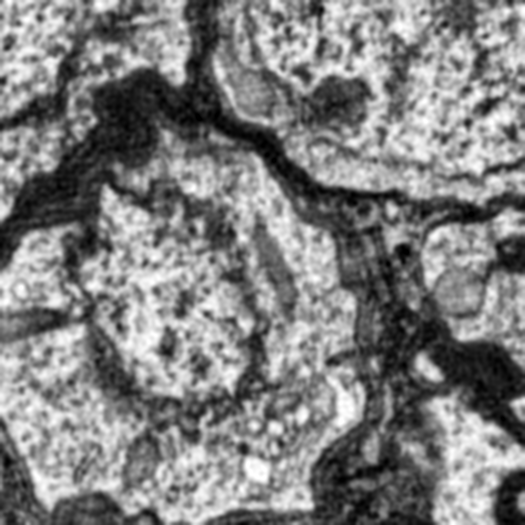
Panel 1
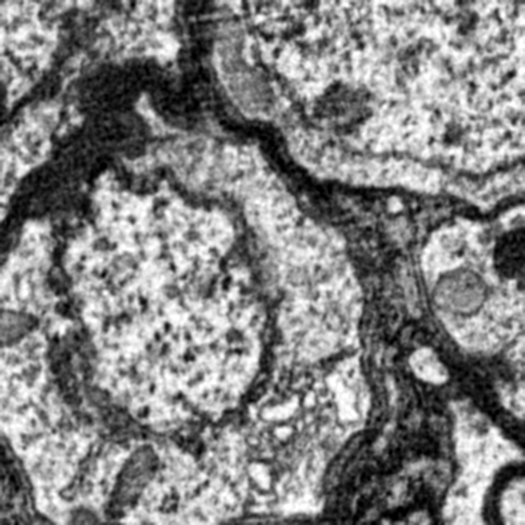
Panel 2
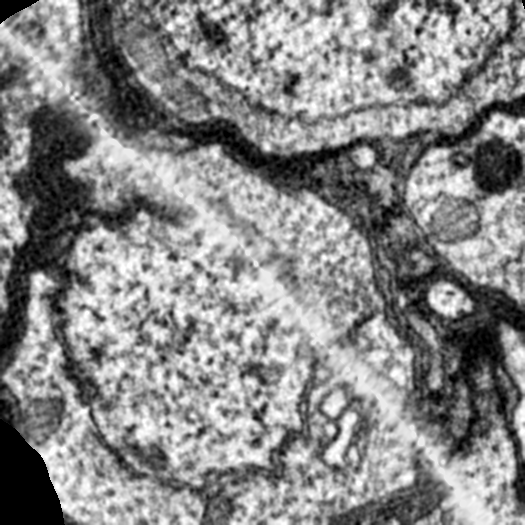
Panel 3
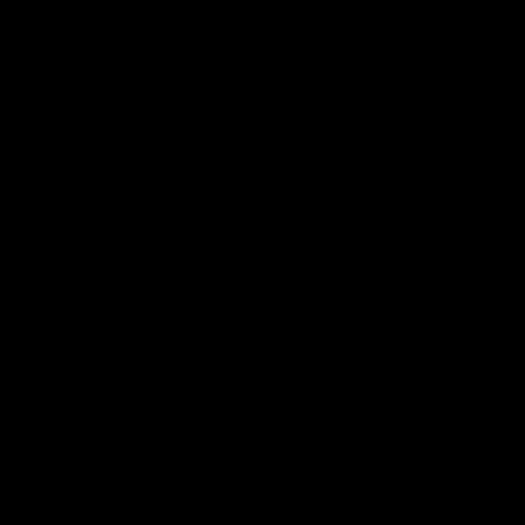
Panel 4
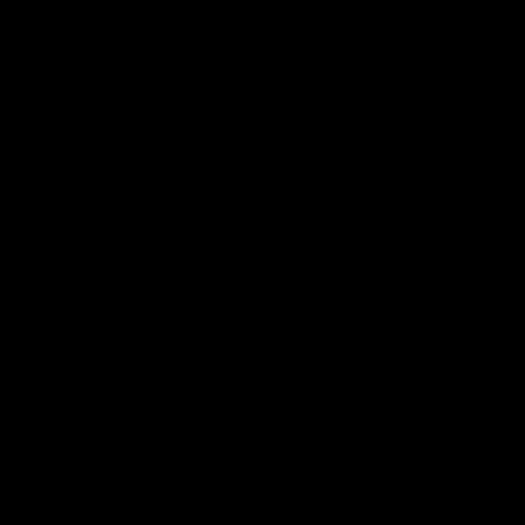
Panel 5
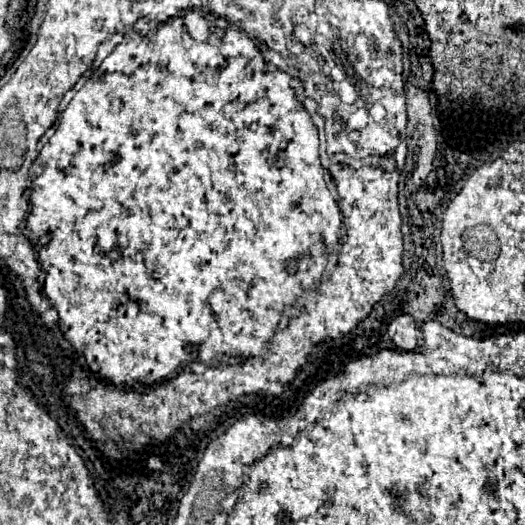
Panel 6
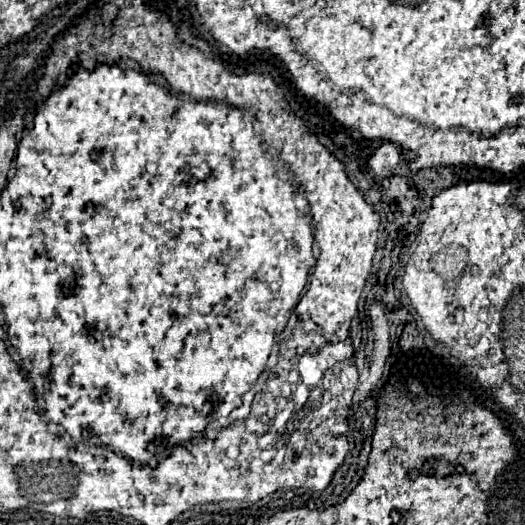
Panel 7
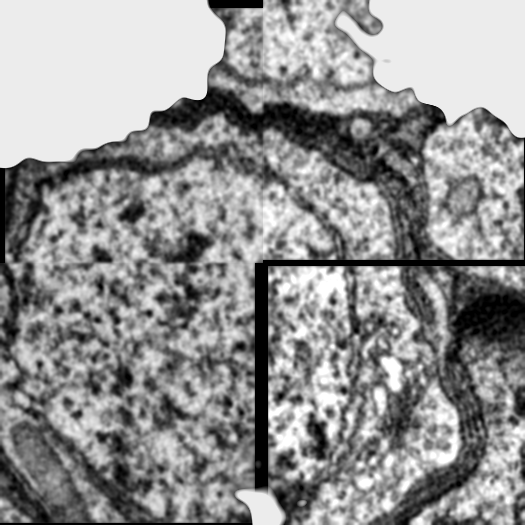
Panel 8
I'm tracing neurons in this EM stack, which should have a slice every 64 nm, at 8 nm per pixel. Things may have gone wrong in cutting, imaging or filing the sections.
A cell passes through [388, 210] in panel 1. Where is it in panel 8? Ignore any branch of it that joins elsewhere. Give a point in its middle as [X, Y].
[361, 126]

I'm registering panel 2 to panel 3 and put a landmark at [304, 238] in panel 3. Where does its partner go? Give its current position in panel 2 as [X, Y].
[312, 259]

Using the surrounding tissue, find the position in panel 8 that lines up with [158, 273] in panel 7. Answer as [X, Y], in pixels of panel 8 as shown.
[196, 335]

